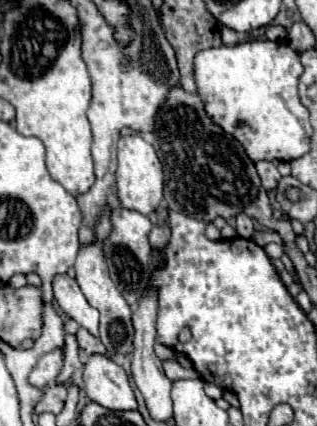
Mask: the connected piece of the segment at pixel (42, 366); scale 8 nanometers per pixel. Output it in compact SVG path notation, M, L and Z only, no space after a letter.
M53 350L53 352L45 354L37 362L37 366L31 370L29 384L37 386L37 388L45 388L47 384L51 384L57 378L61 366L63 366L63 352L61 350Z

